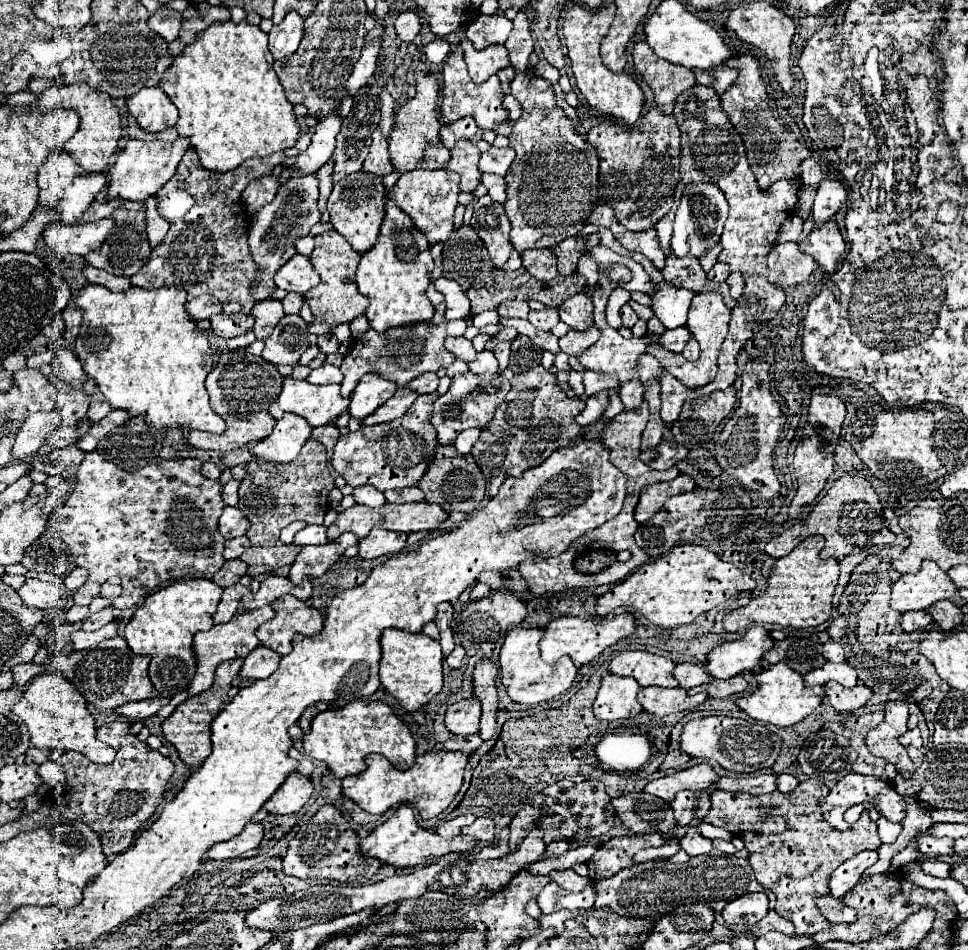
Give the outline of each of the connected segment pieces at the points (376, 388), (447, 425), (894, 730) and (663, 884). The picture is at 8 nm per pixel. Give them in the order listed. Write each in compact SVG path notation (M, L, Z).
M366 374L356 390L352 392L352 404L348 408L350 416L356 420L364 420L370 414L374 414L374 410L378 406L382 406L392 394L396 392L396 384L376 376L376 374Z
M468 372L468 374L454 376L450 390L434 402L434 410L430 416L432 418L430 422L438 432L438 442L440 444L452 444L462 430L484 428L492 420L496 408L504 402L508 390L510 390L510 382L504 380L500 374L476 376L476 374Z
M894 702L886 706L886 718L866 736L866 746L870 754L882 756L896 766L904 778L910 778L914 772L914 764L910 762L906 748L898 742L898 736L906 732L908 722L908 706L904 702Z
M710 852L702 856L690 858L686 864L672 862L642 862L632 868L620 870L608 880L600 880L592 884L596 890L596 902L606 902L610 910L626 916L640 916L658 920L680 904L689 905L701 903L714 906L716 920L722 920L722 908L732 900L748 894L748 892L766 892L764 886L754 878L752 866L748 860L728 856L722 852Z

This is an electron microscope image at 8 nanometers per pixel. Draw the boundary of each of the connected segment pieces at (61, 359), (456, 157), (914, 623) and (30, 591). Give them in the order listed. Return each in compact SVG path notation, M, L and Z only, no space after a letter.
M66 348L56 350L56 360L52 362L52 368L54 368L54 374L58 380L80 382L80 384L84 384L88 380L88 374L84 372L82 362Z
M460 140L450 150L450 154L452 158L446 164L446 170L454 170L462 176L462 182L460 182L462 192L474 192L482 178L482 172L478 170L478 158L480 158L478 146L472 140Z
M918 610L918 612L904 612L900 618L902 630L906 632L914 632L914 630L922 630L926 626L930 626L934 620L926 610Z
M26 580L16 592L22 598L22 602L26 602L28 608L38 610L58 607L59 600L63 596L61 587L40 580Z

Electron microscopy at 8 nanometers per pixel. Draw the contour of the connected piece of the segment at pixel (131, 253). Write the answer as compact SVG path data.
M126 200L126 202L122 202L122 206L118 210L114 210L112 218L116 220L116 228L112 230L112 234L106 238L106 242L98 250L86 254L86 260L90 266L102 268L102 270L116 274L116 276L128 276L130 278L150 258L150 244L148 244L146 226L144 226L144 204Z

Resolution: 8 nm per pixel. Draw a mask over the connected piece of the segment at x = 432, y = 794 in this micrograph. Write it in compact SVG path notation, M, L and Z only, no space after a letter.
M426 752L416 758L416 764L410 770L396 770L382 754L370 754L370 764L364 772L356 776L346 776L342 780L342 792L354 800L368 814L384 814L392 806L408 804L418 810L420 818L434 818L444 812L462 786L464 768L468 756L462 752Z

